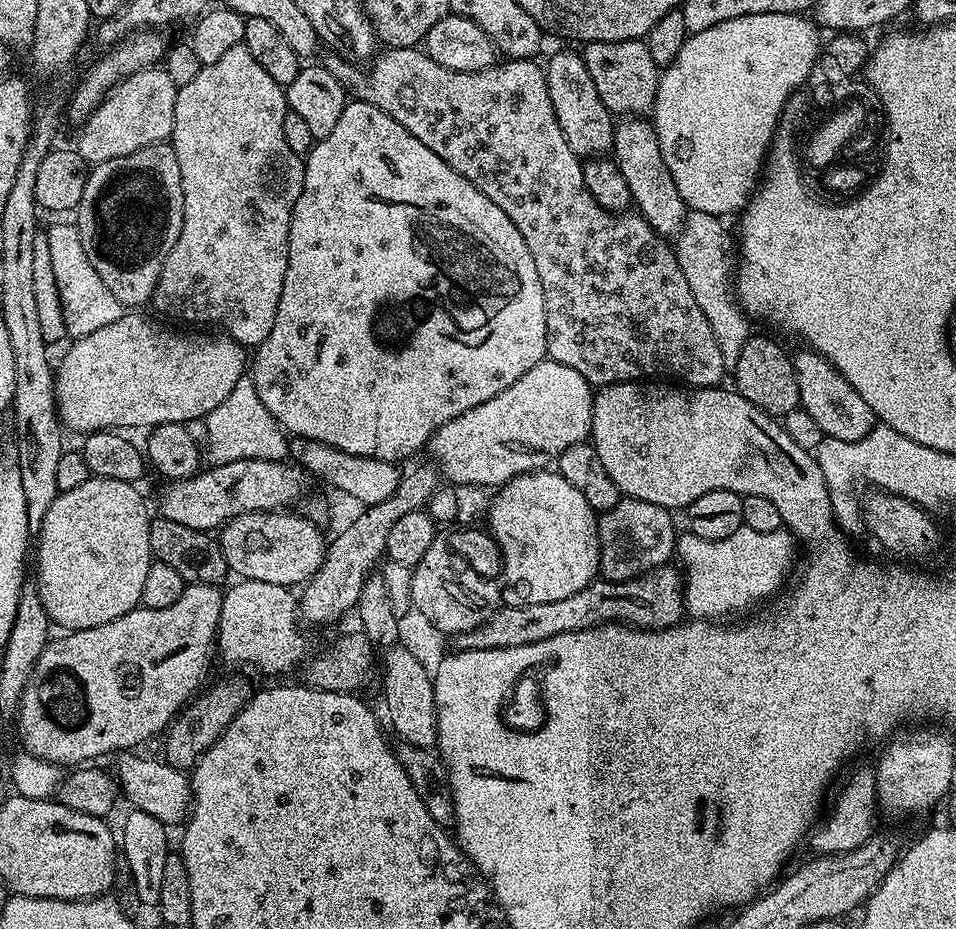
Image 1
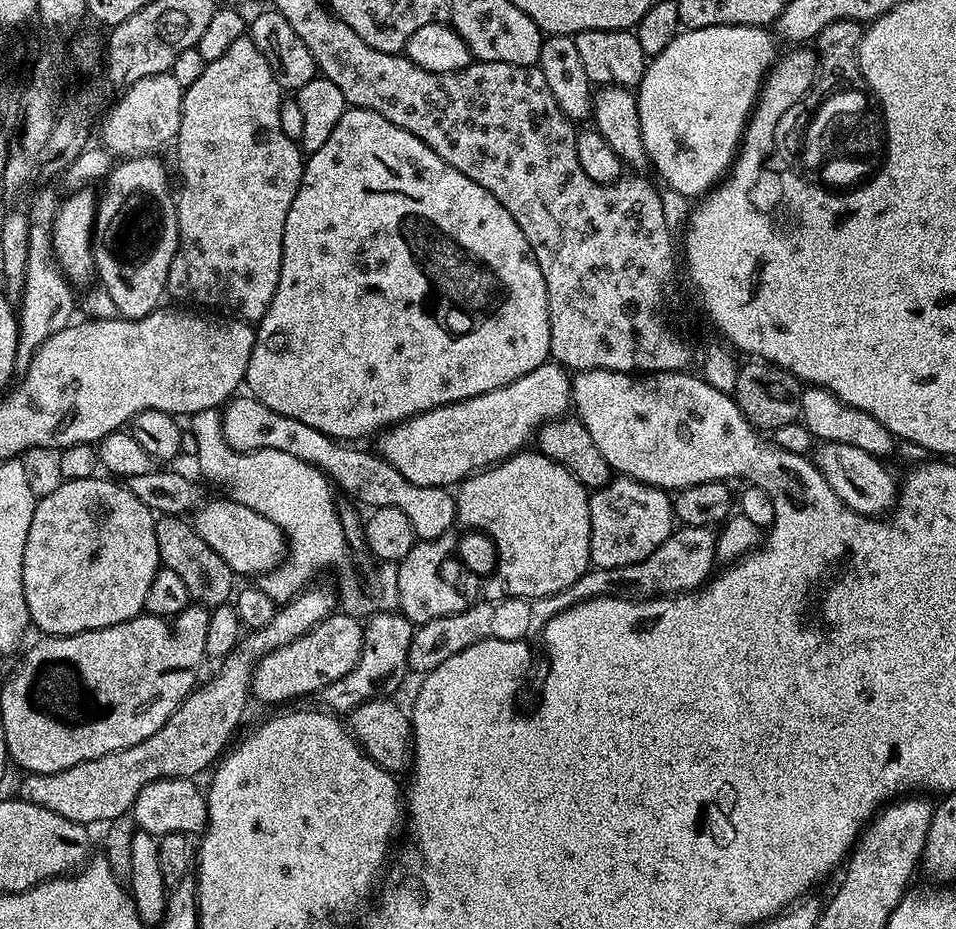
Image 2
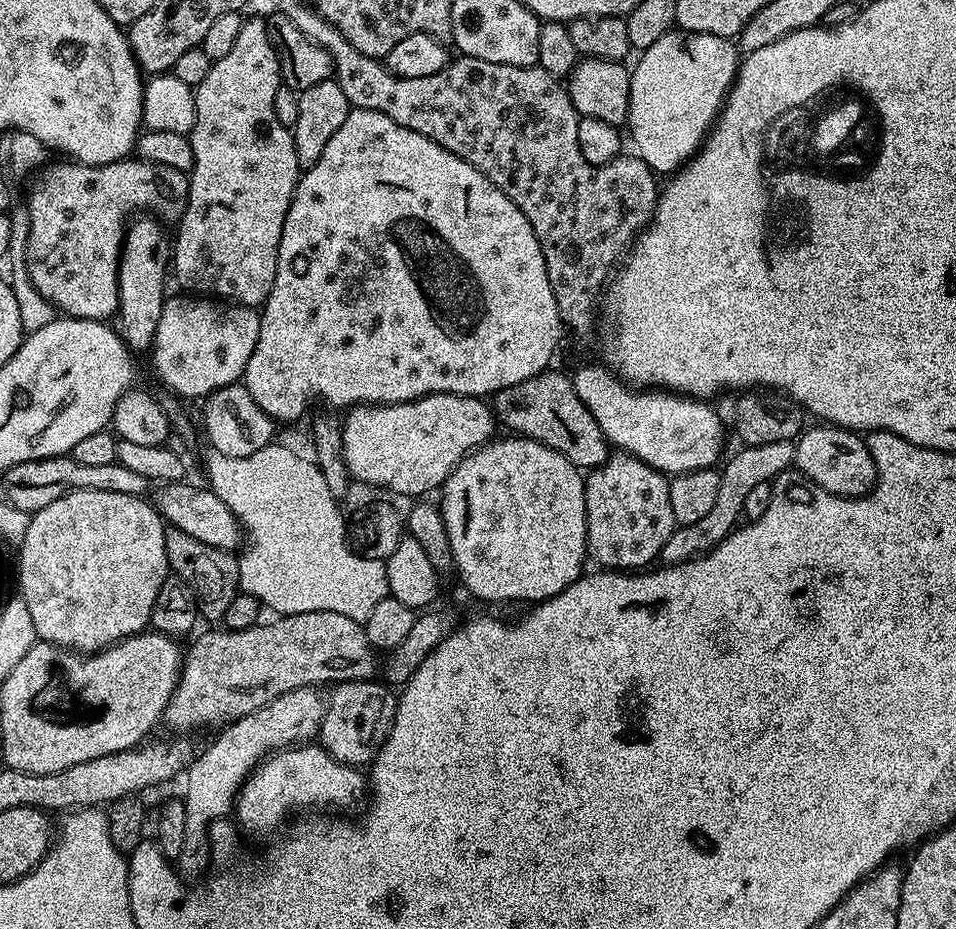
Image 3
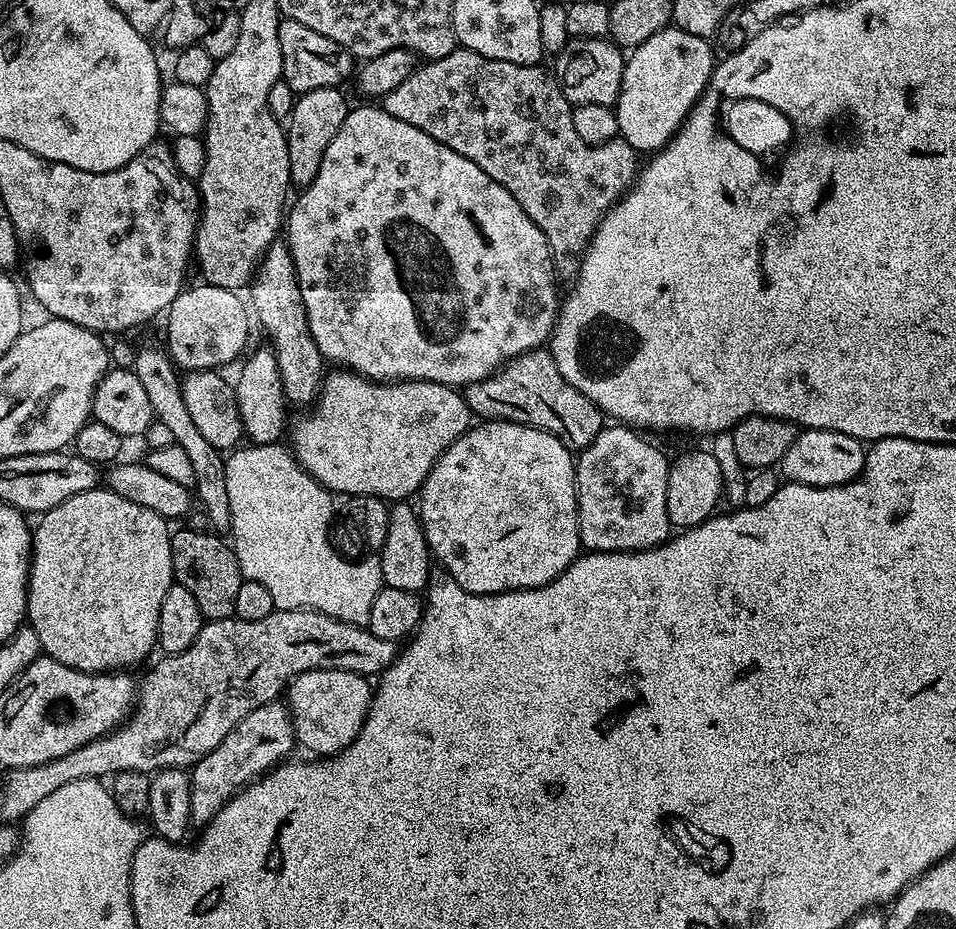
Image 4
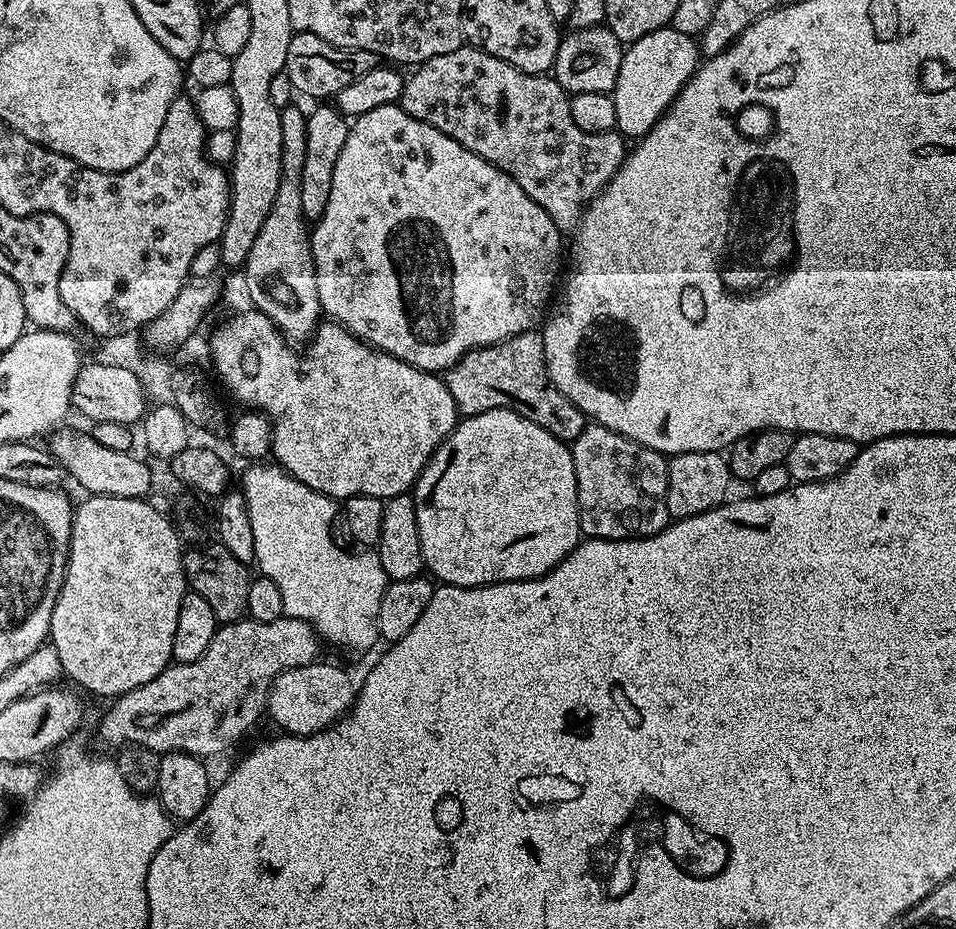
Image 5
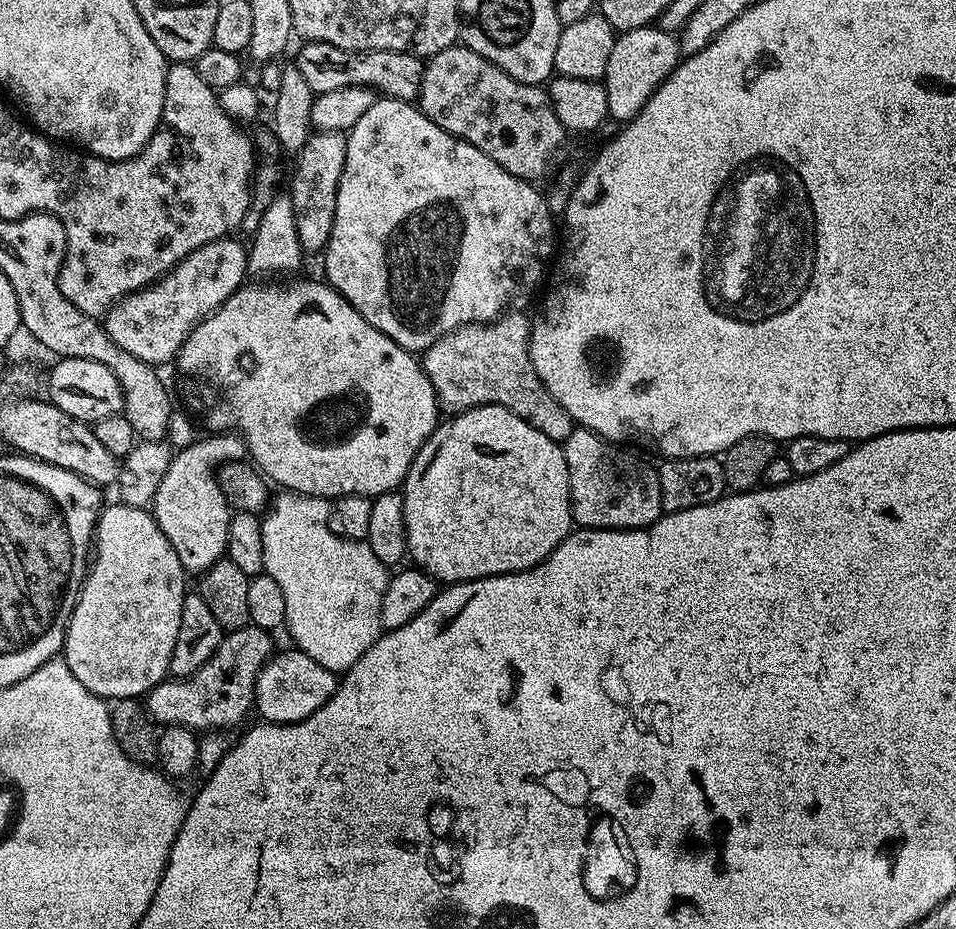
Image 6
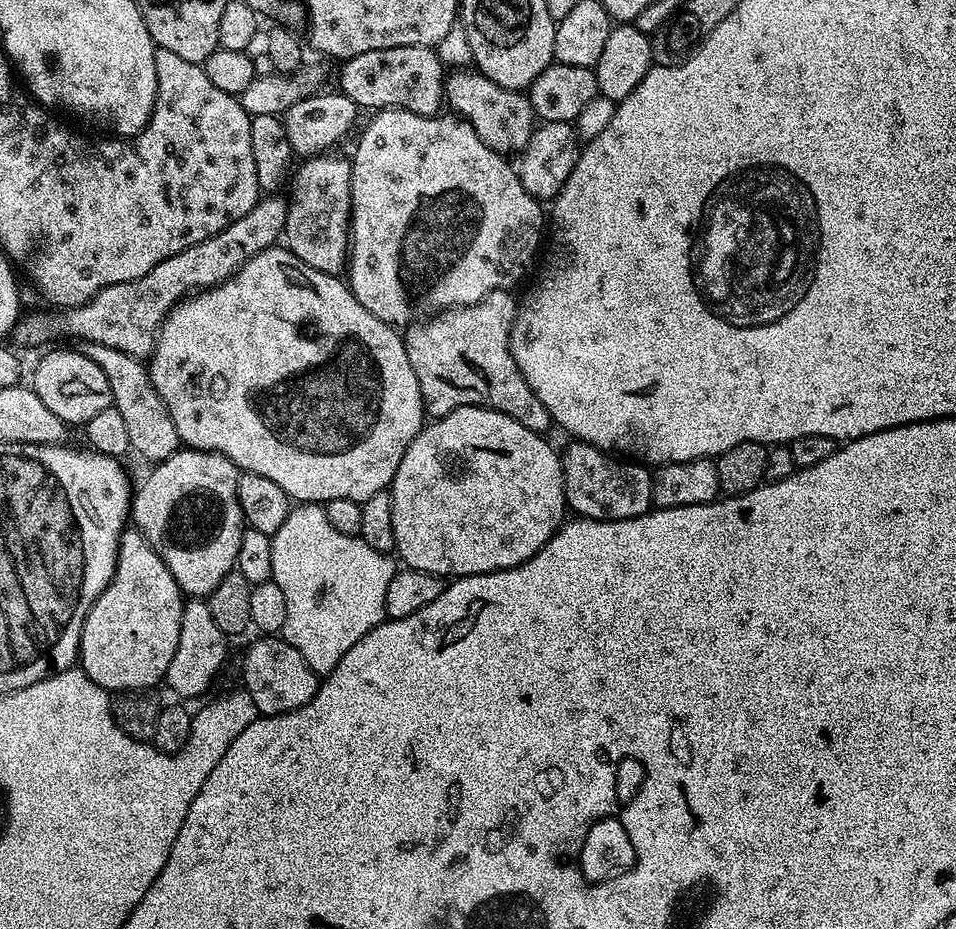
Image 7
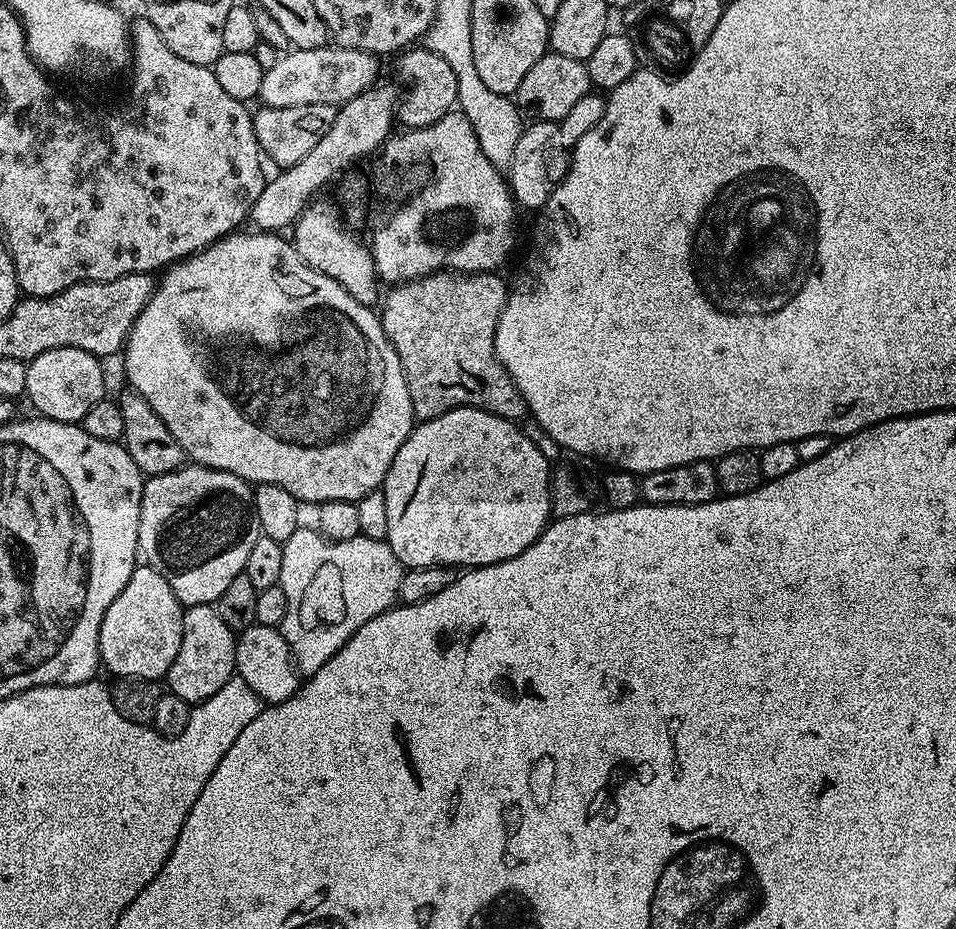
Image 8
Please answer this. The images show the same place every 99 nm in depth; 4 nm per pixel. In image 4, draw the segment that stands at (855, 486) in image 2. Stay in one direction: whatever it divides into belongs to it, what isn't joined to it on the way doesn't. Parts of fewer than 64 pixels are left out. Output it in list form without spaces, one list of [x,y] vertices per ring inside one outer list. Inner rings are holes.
[[[806,428],[797,431],[790,450],[786,450],[786,454],[780,459],[778,472],[790,484],[829,488],[848,484],[856,479],[864,468],[865,455],[865,445],[861,441],[850,438],[850,434],[821,428]]]

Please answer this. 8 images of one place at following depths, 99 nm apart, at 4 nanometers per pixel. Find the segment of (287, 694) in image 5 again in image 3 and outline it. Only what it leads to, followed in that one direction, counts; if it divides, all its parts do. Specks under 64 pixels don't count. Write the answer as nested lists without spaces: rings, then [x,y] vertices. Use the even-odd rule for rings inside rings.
[[[375,679],[341,680],[327,693],[326,714],[318,733],[318,743],[333,758],[343,764],[368,766],[378,754],[380,745],[392,729],[396,713],[397,693],[387,683],[375,684]]]

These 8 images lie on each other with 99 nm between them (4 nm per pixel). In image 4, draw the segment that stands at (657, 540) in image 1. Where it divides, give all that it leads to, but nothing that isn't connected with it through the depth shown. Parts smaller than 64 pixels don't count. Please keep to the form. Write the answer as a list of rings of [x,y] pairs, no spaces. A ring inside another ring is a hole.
[[[619,422],[605,426],[590,442],[590,446],[579,449],[575,457],[576,462],[576,509],[578,510],[578,526],[580,527],[580,543],[590,552],[642,552],[646,548],[654,548],[657,544],[664,543],[670,536],[670,525],[666,514],[666,478],[668,477],[669,457],[664,457],[660,448],[655,448],[648,440],[643,440],[639,431],[625,426]]]

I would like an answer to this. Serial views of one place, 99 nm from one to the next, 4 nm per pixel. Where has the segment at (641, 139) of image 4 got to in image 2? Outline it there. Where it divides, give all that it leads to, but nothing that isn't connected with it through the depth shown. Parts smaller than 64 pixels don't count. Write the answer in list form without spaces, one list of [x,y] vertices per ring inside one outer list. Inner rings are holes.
[[[764,26],[689,28],[677,32],[666,50],[647,61],[644,77],[635,89],[638,118],[649,165],[653,169],[656,167],[665,185],[689,198],[700,198],[727,176],[736,153],[740,151],[748,117],[760,99],[764,77],[778,59],[776,44],[777,37]]]

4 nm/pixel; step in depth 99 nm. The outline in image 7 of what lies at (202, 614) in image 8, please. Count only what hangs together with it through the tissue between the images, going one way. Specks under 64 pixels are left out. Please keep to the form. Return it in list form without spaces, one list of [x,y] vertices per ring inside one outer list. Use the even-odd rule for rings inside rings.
[[[185,599],[182,630],[178,634],[178,650],[174,650],[174,658],[170,658],[170,666],[164,675],[166,685],[168,684],[169,690],[176,695],[173,697],[188,701],[202,695],[224,668],[224,659],[228,656],[227,643],[229,644],[229,641],[224,632],[218,630],[218,622],[214,622],[214,614],[210,614],[207,599]]]

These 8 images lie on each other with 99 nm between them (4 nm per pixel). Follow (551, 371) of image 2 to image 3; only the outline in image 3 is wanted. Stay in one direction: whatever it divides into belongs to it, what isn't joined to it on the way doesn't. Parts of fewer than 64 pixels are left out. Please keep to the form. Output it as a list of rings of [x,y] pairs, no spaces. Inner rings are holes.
[[[430,394],[401,404],[357,404],[347,409],[342,420],[344,433],[344,461],[353,481],[373,484],[376,488],[389,488],[400,496],[424,498],[427,492],[435,493],[456,465],[470,452],[475,452],[493,439],[498,421],[489,405],[478,396],[458,394]]]

